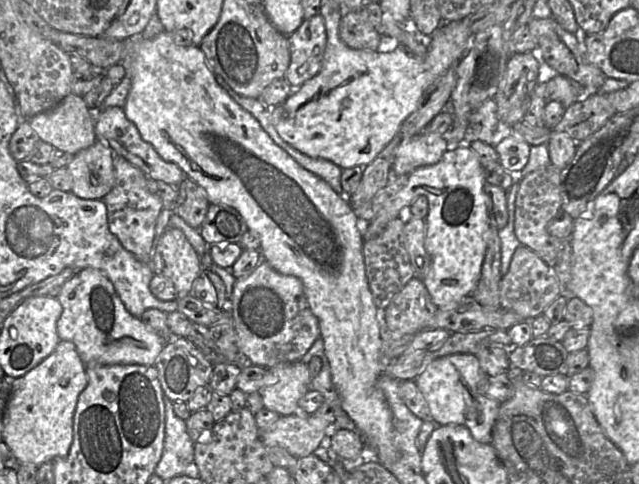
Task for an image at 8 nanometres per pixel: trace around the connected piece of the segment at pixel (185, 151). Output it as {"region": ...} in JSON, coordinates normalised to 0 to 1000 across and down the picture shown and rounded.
{"region":[[[283,60],[271,68],[255,64],[233,83],[222,81],[219,74],[197,83],[196,107],[192,107],[192,120],[186,132],[196,140],[197,155],[205,163],[205,184],[192,219],[192,229],[199,246],[214,262],[222,287],[236,298],[255,331],[275,339],[291,366],[296,366],[310,384],[316,386],[329,421],[355,424],[369,432],[382,450],[388,475],[394,481],[402,481],[407,494],[405,517],[410,525],[410,535],[419,541],[427,556],[443,568],[462,570],[473,581],[485,638],[499,663],[501,698],[507,707],[507,727],[516,752],[520,791],[532,820],[535,845],[554,872],[559,890],[571,911],[571,921],[576,919],[585,928],[590,940],[588,950],[596,959],[601,955],[618,955],[621,938],[615,924],[613,851],[598,804],[592,798],[592,785],[601,771],[603,750],[598,740],[598,700],[588,659],[590,634],[573,572],[568,531],[570,494],[563,481],[565,459],[554,442],[541,409],[526,401],[512,376],[476,349],[451,316],[432,300],[402,246],[371,215],[340,174],[336,153],[324,136],[318,105],[311,95],[302,95],[300,66],[297,62]]]}

